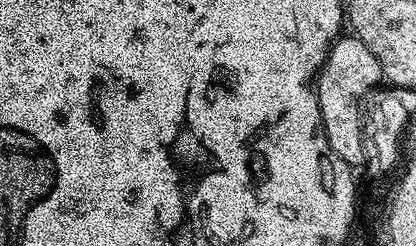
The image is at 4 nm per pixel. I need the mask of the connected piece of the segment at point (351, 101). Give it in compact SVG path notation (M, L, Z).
M341 35L332 42L328 60L324 62L324 67L314 82L324 124L324 137L334 155L341 157L347 165L359 167L364 161L366 138L362 120L362 102L381 84L383 76L384 72L378 59L374 59L374 51L370 51L366 43L362 43L355 35Z

